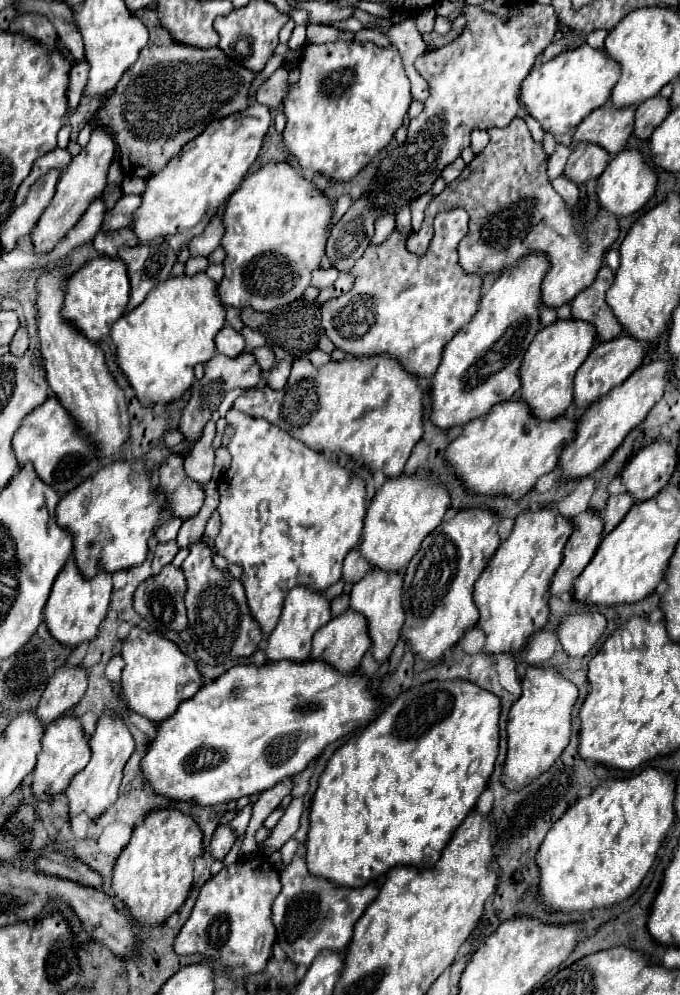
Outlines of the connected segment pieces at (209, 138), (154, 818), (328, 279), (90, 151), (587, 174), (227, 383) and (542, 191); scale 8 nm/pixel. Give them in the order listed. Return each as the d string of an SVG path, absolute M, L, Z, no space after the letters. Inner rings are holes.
M257 102L239 113L238 118L232 114L226 118L214 120L198 138L186 144L180 156L174 156L158 174L148 178L148 188L142 194L142 206L138 208L138 214L134 216L134 222L132 222L132 228L136 236L140 238L140 242L150 242L158 236L164 236L168 238L170 246L178 252L182 246L180 242L188 242L190 238L200 234L204 226L208 224L210 216L214 216L224 206L226 198L240 186L248 168L260 154L264 136L270 126L271 116L269 108Z
M158 808L134 828L128 846L116 860L112 888L138 922L166 922L184 904L192 886L192 862L202 856L202 850L202 830L194 818L178 810Z
M320 268L320 270L314 270L314 276L312 276L312 286L316 286L316 288L328 288L328 286L332 286L334 284L334 280L338 278L338 270L336 268L328 268L328 270L324 270L324 268Z
M96 126L92 136L90 136L90 142L82 148L82 152L72 158L72 162L66 166L58 186L56 186L56 196L52 198L50 206L46 208L46 212L40 216L38 220L38 228L36 232L32 234L32 242L34 242L34 250L44 254L44 252L50 252L56 242L60 238L66 236L66 232L76 226L76 222L80 220L80 216L86 212L88 204L100 196L106 188L106 174L108 174L108 166L114 158L114 150L116 150L116 144L114 144L114 136L108 132L108 128L100 128Z
M580 142L580 144L574 144L564 174L576 184L584 184L586 180L600 176L608 160L610 160L610 154L602 150L602 146Z
M242 352L238 358L228 358L228 356L216 354L210 362L206 362L206 374L202 380L198 380L194 384L190 402L184 408L182 420L180 420L180 430L186 436L188 444L194 444L200 438L200 432L202 432L204 424L210 420L210 412L218 408L222 394L226 394L228 390L234 390L234 388L254 388L260 384L260 380L262 380L262 370L258 368L258 362L252 352Z
M516 116L504 128L490 128L488 134L490 144L430 202L422 228L408 238L408 250L424 256L434 236L434 216L444 210L464 208L470 214L470 232L460 244L460 264L466 272L478 272L482 276L504 272L528 252L542 250L552 264L542 282L542 302L554 308L572 302L576 294L594 282L602 268L606 250L618 238L618 218L598 208L594 218L588 220L590 196L576 202L576 212L566 206L548 180L548 154L542 142L532 140L522 118Z

